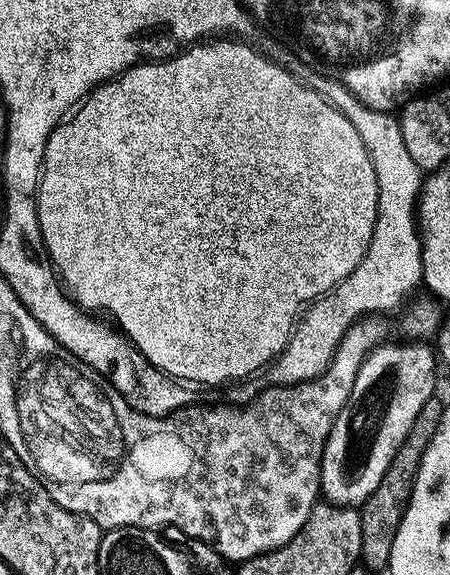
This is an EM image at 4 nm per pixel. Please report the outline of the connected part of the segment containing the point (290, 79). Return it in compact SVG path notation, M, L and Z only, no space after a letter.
M213 37L213 38L210 38L210 39L209 39L209 40L208 40L208 41L197 41L197 42L194 42L194 43L193 43L193 44L192 44L192 45L189 45L189 46L186 46L186 47L185 47L185 48L184 48L184 49L181 49L181 50L178 50L178 51L181 51L181 52L179 52L179 53L178 53L178 55L177 55L177 56L175 56L175 55L176 55L176 54L174 54L174 55L173 55L173 56L172 56L172 57L161 57L161 58L158 58L158 59L157 59L157 60L156 60L156 61L142 61L142 62L139 62L139 63L135 63L135 64L133 64L133 66L131 66L131 67L126 67L126 68L125 68L125 70L124 70L124 71L122 71L122 72L121 72L121 74L120 74L120 75L118 75L118 76L116 76L116 77L114 77L114 78L112 78L112 79L110 79L110 80L108 80L108 81L106 81L106 82L104 82L104 83L102 83L102 84L100 84L100 85L98 85L98 86L96 86L96 87L94 87L94 88L93 88L93 90L92 90L92 91L90 91L90 92L89 92L89 94L88 94L88 95L86 95L86 96L85 96L85 98L84 98L84 99L82 99L82 100L81 100L81 102L80 102L80 104L79 104L79 106L78 106L78 107L77 107L77 108L76 108L76 110L74 110L74 111L73 111L73 112L72 112L72 114L70 114L70 115L69 115L69 116L68 116L68 118L66 118L66 119L65 119L65 120L64 120L64 121L62 121L62 122L60 122L60 123L58 123L58 124L57 124L57 126L56 126L56 127L54 127L54 129L53 129L53 132L52 132L52 133L51 133L51 134L50 134L50 135L49 135L49 140L48 140L48 141L47 141L47 145L46 145L46 146L45 146L45 152L44 152L44 153L43 153L43 157L42 157L42 158L41 158L41 177L40 177L40 179L38 179L38 181L37 181L37 193L36 193L36 196L37 196L37 227L38 227L38 228L39 228L39 230L41 230L41 240L42 240L42 241L43 241L43 245L44 245L44 246L45 246L45 254L46 254L46 255L48 255L48 256L49 256L49 261L50 261L50 264L51 264L51 266L52 266L52 268L53 268L53 270L54 270L54 272L55 272L55 274L56 274L56 276L57 276L57 278L58 278L58 280L60 280L60 282L61 282L61 283L62 283L62 284L64 284L64 286L65 286L65 287L66 287L66 288L67 288L67 294L68 294L68 296L69 296L69 298L70 298L70 299L72 299L72 300L73 300L73 302L74 302L74 303L76 303L76 304L77 304L77 306L78 306L78 307L80 307L80 308L82 308L82 309L84 309L84 310L85 310L85 311L86 311L86 312L89 312L89 313L101 313L101 312L97 312L97 311L106 311L106 313L107 313L107 314L109 314L109 315L110 315L110 317L109 317L109 316L108 316L108 318L109 318L109 319L110 319L110 320L112 320L112 322L113 322L113 323L114 323L114 324L116 324L116 326L117 326L117 327L118 327L118 328L119 328L119 330L120 330L120 332L121 332L121 334L122 334L122 335L124 335L124 336L125 336L125 338L126 338L126 339L128 339L128 340L129 340L129 342L130 342L130 343L132 343L132 344L133 344L133 346L134 346L134 348L135 348L135 349L136 349L136 351L138 351L138 352L139 352L139 353L143 353L143 357L147 357L147 361L148 361L148 362L149 362L149 363L150 363L150 364L151 364L151 365L155 365L155 366L156 366L156 367L157 367L157 368L158 368L158 369L159 369L159 370L161 370L161 371L162 371L162 372L163 372L163 374L164 374L164 375L171 375L171 376L173 376L173 378L174 378L174 379L179 379L179 380L182 380L182 381L184 381L184 382L185 382L185 383L186 383L186 384L189 384L189 385L194 385L194 384L193 384L193 383L202 383L202 385L203 385L203 386L205 386L205 387L217 387L217 386L219 386L219 385L220 385L220 383L233 383L233 382L235 382L235 381L236 381L236 379L245 379L245 378L247 378L247 377L248 377L248 375L253 375L253 374L255 374L255 373L256 373L256 371L257 371L257 370L259 370L259 369L260 369L260 367L262 367L262 369L265 369L265 368L268 368L268 367L269 367L269 366L270 366L270 364L272 364L272 362L273 362L273 360L274 360L274 359L276 359L276 358L277 358L277 356L278 356L278 355L280 355L280 353L281 353L281 350L282 350L282 349L284 349L284 347L286 347L286 345L288 345L288 344L289 344L289 334L291 334L291 332L292 332L292 331L293 331L293 329L294 329L294 326L295 326L295 324L296 324L296 322L297 322L297 320L298 320L298 318L299 318L299 316L300 316L300 314L301 314L301 312L302 312L302 310L303 310L303 308L304 308L304 307L305 307L305 306L306 306L306 305L308 305L308 304L310 304L310 303L312 303L312 302L313 302L313 300L315 300L315 299L317 299L317 298L318 298L318 297L320 297L320 296L321 296L321 295L326 295L326 294L327 294L327 293L328 293L328 292L329 292L329 291L331 291L331 290L333 290L333 288L334 288L334 287L336 287L336 286L337 286L337 284L338 284L338 283L341 283L341 282L343 282L343 280L345 280L345 278L346 278L346 277L348 277L348 275L350 275L350 274L351 274L351 272L352 272L352 271L353 271L353 270L354 270L354 269L355 269L355 265L359 265L359 261L360 261L360 260L361 260L361 258L362 258L362 257L363 257L363 256L364 256L364 255L365 255L365 251L366 251L366 249L368 249L368 247L369 247L369 244L370 244L370 243L372 243L372 241L373 241L373 230L374 230L374 229L375 229L375 225L376 225L376 224L377 224L377 178L376 178L376 177L375 177L375 169L374 169L374 168L373 168L373 166L372 166L372 165L371 165L371 157L367 157L367 149L366 149L366 148L365 148L365 146L364 146L364 145L363 145L363 141L359 141L359 133L355 133L355 125L351 125L351 121L347 121L347 117L343 117L343 113L339 113L339 109L335 109L335 108L334 108L334 107L333 107L333 106L331 106L331 104L330 104L330 103L329 103L329 102L327 102L327 101L326 101L326 100L325 100L325 98L324 98L324 97L322 97L322 96L321 96L321 95L320 95L320 94L319 94L319 93L315 93L315 92L314 92L314 91L312 91L312 90L311 90L311 88L309 88L309 84L308 84L308 82L305 82L305 81L302 81L302 80L301 80L301 83L300 83L300 81L299 81L299 80L297 80L297 79L296 79L296 77L295 77L295 76L293 76L293 75L292 75L292 73L291 73L291 72L289 72L289 71L288 71L288 69L287 69L287 68L285 68L285 67L280 67L280 65L279 65L279 64L277 64L277 63L272 63L272 61L271 61L271 60L269 60L269 59L268 59L268 57L267 57L267 56L265 56L265 55L260 55L260 53L259 53L259 52L257 52L257 51L256 51L256 49L255 49L255 48L253 48L253 47L248 47L248 45L247 45L247 44L245 44L245 43L240 43L240 41L239 41L239 40L237 40L237 39L225 39L225 38L229 38L229 37Z

